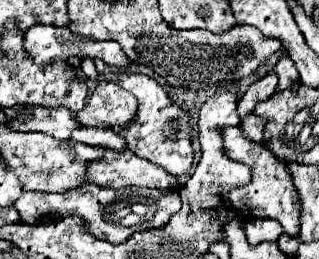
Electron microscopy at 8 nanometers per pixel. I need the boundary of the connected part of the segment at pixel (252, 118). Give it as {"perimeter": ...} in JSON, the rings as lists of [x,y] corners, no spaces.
{"perimeter":[[[249,114],[243,122],[241,122],[241,128],[243,128],[243,134],[255,142],[263,142],[263,122],[259,122],[261,118],[257,118],[255,114]]]}

